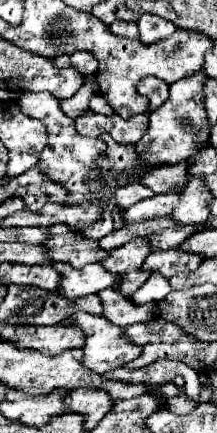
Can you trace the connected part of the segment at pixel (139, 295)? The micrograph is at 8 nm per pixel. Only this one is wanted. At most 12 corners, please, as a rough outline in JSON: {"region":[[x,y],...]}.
{"region":[[161,273],[151,277],[131,295],[135,305],[161,301],[171,291]]}

